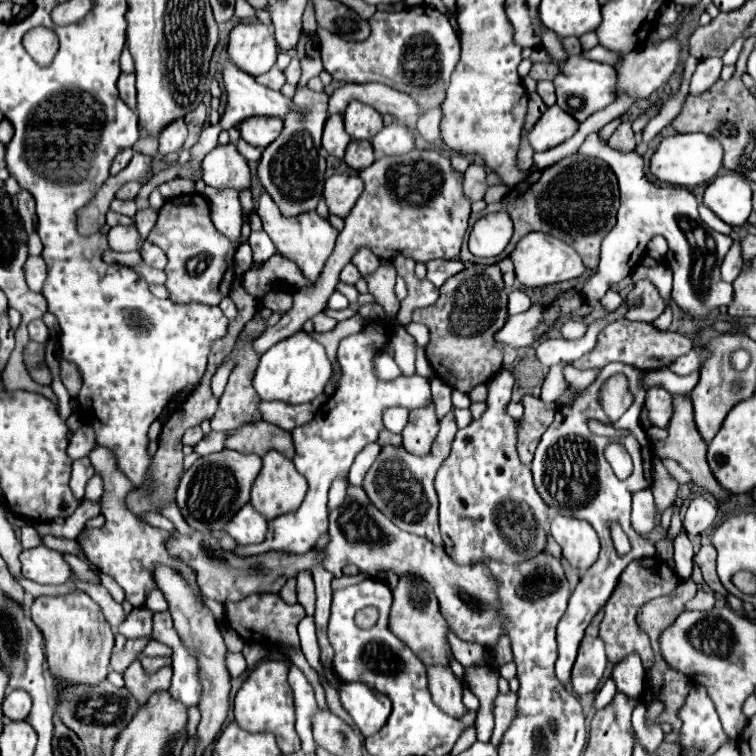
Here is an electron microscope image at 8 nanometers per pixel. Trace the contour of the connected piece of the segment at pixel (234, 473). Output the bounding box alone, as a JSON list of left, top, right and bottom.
[176,451,262,533]

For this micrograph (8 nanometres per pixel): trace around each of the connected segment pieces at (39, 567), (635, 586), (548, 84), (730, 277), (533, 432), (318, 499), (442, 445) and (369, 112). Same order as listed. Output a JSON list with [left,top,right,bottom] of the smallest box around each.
[[20,545,72,585],[598,557,682,669],[538,81,556,107],[722,241,742,283],[516,395,556,465],[232,323,430,555],[362,409,458,545],[344,101,382,139]]

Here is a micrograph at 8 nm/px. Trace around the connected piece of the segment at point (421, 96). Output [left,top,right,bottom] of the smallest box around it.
[316,5,460,111]

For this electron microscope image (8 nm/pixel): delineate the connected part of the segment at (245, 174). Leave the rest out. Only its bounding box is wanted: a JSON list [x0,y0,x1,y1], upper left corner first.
[202,143,250,189]

